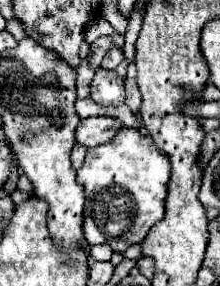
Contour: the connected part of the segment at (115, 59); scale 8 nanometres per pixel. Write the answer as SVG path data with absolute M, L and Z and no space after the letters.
M112 48L110 52L108 52L108 56L102 60L102 68L108 68L108 70L116 70L116 66L120 64L124 60L124 56L122 56L122 50L120 48Z

